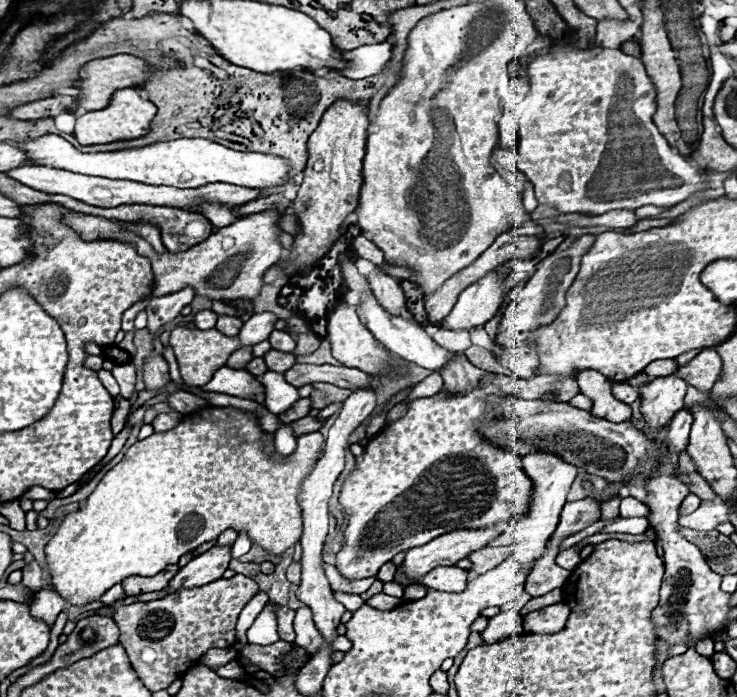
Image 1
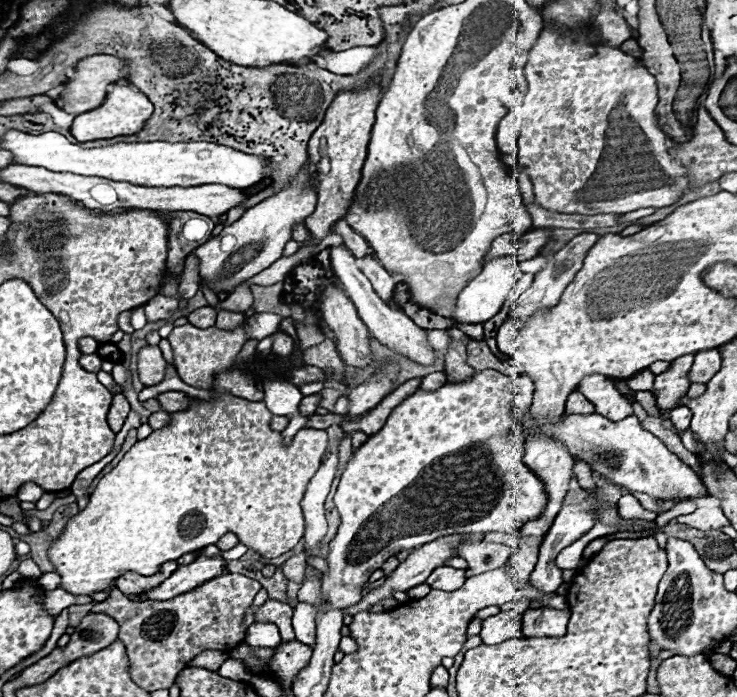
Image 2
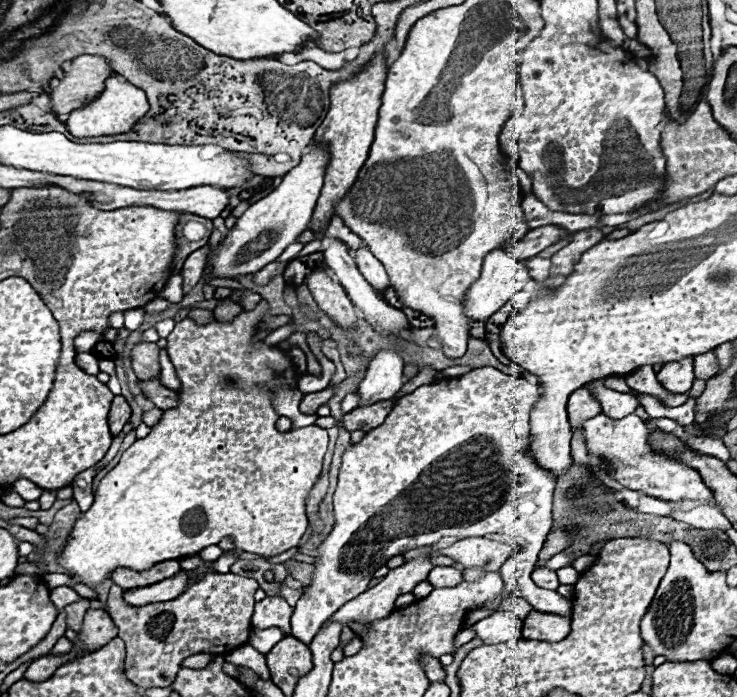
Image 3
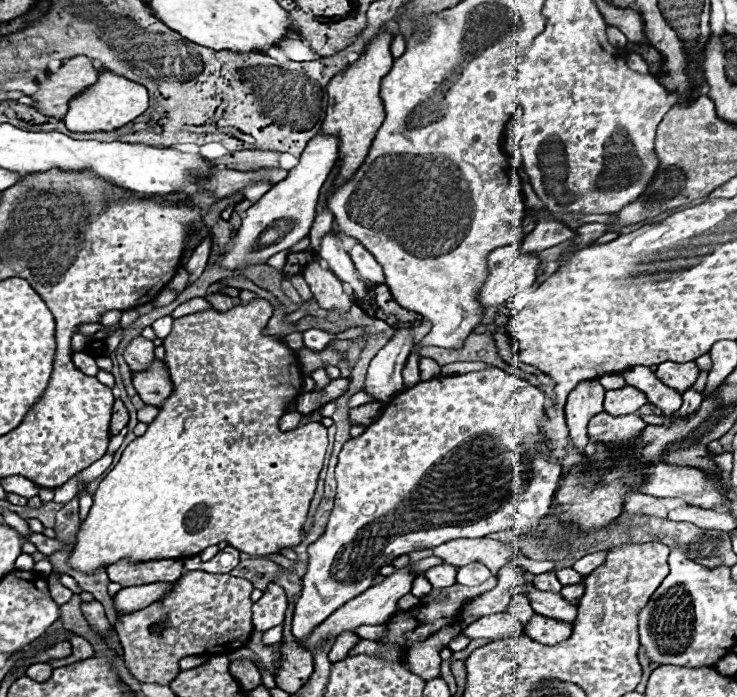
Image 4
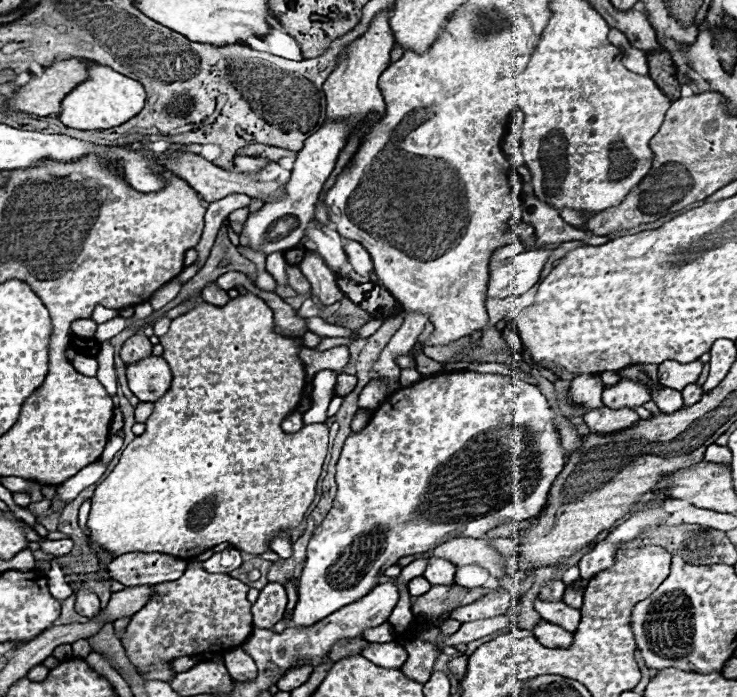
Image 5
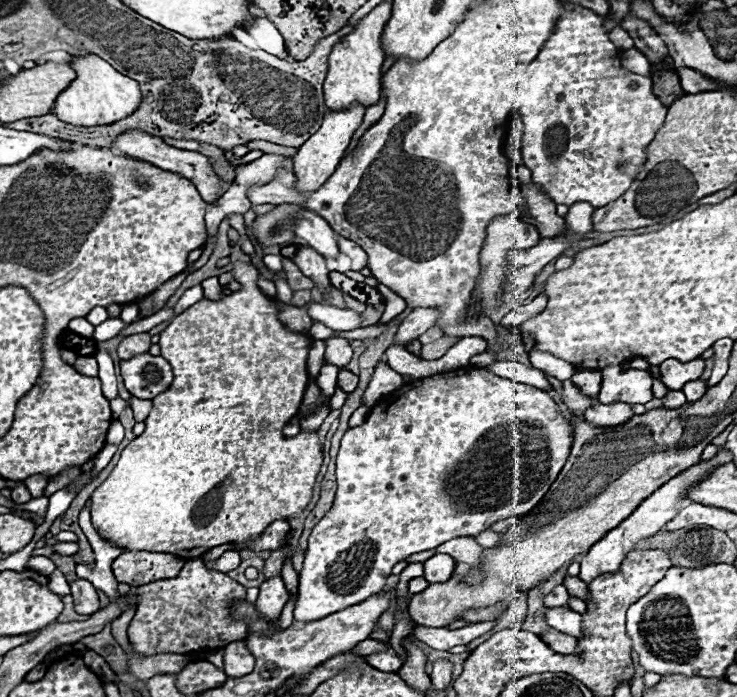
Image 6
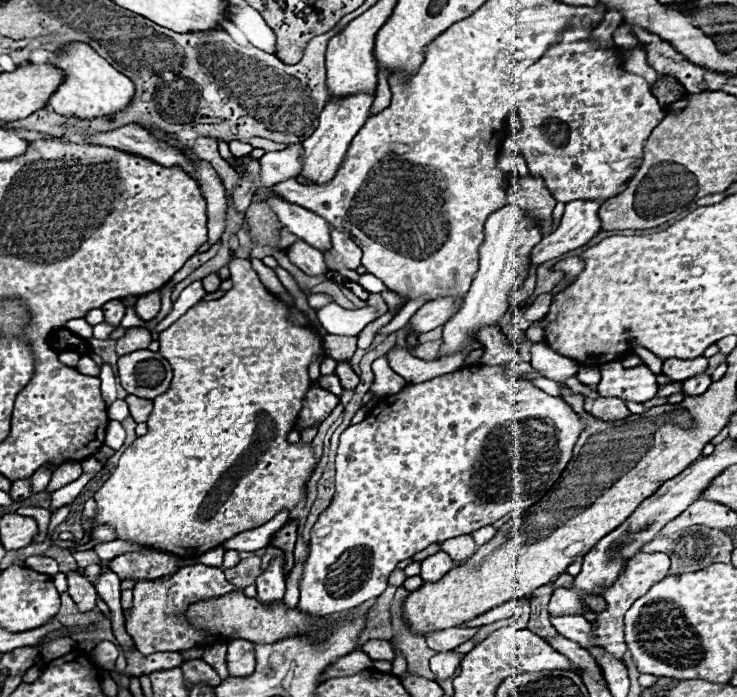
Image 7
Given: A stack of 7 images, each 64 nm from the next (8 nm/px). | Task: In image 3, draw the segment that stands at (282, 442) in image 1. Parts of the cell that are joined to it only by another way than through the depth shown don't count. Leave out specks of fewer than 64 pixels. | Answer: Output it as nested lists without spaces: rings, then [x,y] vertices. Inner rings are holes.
[[[280,390],[276,396],[274,396],[274,408],[280,416],[288,416],[294,420],[292,428],[302,428],[302,426],[308,426],[308,424],[314,424],[316,422],[316,414],[314,416],[304,416],[300,414],[298,410],[298,404],[302,400],[302,392],[300,390]]]

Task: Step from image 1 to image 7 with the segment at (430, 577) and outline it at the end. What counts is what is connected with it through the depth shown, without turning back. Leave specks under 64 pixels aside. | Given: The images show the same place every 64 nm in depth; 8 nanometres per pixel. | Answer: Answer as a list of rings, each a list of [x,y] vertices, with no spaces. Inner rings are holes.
[[[440,550],[434,556],[428,556],[426,560],[422,560],[420,576],[424,582],[434,582],[434,580],[442,578],[452,566],[454,566],[454,560],[444,550]]]

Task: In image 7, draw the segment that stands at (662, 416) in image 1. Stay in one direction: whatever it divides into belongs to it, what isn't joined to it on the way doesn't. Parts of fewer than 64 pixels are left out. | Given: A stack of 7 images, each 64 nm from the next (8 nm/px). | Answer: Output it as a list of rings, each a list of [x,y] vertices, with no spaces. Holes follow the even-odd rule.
[[[698,356],[698,358],[690,358],[690,360],[668,358],[668,360],[664,360],[662,374],[668,376],[672,382],[684,382],[692,376],[702,374],[706,368],[708,368],[708,358],[706,356]]]

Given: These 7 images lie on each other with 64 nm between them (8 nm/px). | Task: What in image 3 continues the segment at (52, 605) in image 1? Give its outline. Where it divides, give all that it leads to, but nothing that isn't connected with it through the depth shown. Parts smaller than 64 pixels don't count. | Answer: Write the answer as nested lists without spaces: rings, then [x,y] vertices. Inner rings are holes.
[[[56,586],[56,588],[50,590],[50,600],[54,602],[54,606],[56,606],[58,610],[62,610],[64,606],[76,602],[78,598],[80,598],[80,596],[78,596],[72,588],[68,588],[68,586]]]

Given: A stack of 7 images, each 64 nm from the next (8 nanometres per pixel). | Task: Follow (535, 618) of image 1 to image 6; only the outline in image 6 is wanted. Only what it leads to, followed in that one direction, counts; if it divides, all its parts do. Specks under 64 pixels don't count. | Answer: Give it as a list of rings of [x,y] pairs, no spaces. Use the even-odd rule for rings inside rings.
[[[550,628],[548,632],[540,634],[540,638],[556,652],[562,652],[562,654],[578,654],[578,640],[568,636],[568,634],[562,634],[554,628]]]

